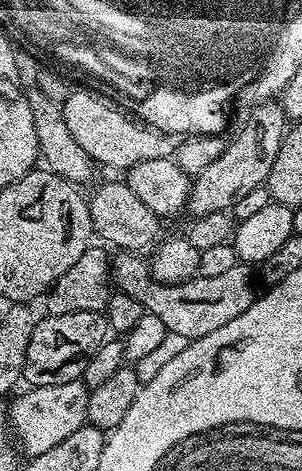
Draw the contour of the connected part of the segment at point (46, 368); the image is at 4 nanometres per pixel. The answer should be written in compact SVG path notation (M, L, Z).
M100 310L95 312L67 312L63 316L54 314L42 317L31 332L31 344L27 344L27 360L23 364L23 378L30 387L67 384L82 377L88 361L99 351L100 346L110 337L109 321Z

